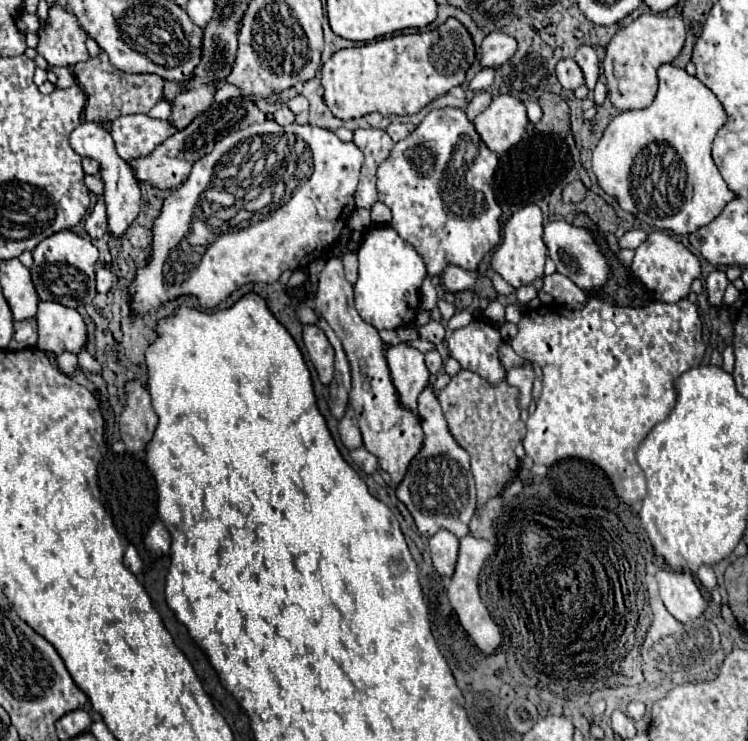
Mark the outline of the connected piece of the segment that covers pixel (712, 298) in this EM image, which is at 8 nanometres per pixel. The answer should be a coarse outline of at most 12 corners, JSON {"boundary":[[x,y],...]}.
{"boundary":[[713,270],[705,288],[709,302],[721,306],[725,286],[729,284],[723,270]]}

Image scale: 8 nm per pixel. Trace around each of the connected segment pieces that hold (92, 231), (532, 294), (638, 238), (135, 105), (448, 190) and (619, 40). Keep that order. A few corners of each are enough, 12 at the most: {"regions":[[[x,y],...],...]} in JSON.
{"regions":[[[103,200],[87,216],[85,230],[91,238],[107,234]],[[535,282],[521,286],[516,296],[521,305],[527,304],[542,287],[535,289]],[[629,230],[621,236],[621,248],[635,250],[645,238],[643,230]],[[105,52],[73,68],[87,122],[147,114],[163,78],[125,74]],[[431,110],[377,170],[393,230],[477,270],[501,242],[499,158]],[[647,12],[615,32],[603,70],[617,110],[647,108],[685,24]]]}

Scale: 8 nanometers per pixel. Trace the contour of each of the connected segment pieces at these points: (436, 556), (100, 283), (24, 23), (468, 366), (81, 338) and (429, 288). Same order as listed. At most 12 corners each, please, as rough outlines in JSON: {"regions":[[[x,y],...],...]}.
{"regions":[[[449,530],[429,540],[433,568],[441,576],[455,570],[459,540]],[[97,264],[97,292],[109,292],[113,284],[111,270]],[[21,14],[17,28],[21,34],[39,30],[37,14]],[[471,322],[447,338],[461,368],[499,384],[503,338],[485,322]],[[39,302],[43,352],[79,354],[87,346],[83,316]],[[429,278],[419,288],[421,308],[433,310],[437,306],[435,286]]]}

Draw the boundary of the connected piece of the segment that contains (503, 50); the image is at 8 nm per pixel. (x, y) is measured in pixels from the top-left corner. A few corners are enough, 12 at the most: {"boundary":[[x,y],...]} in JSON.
{"boundary":[[491,32],[481,46],[481,66],[501,66],[517,50],[513,36]]}

